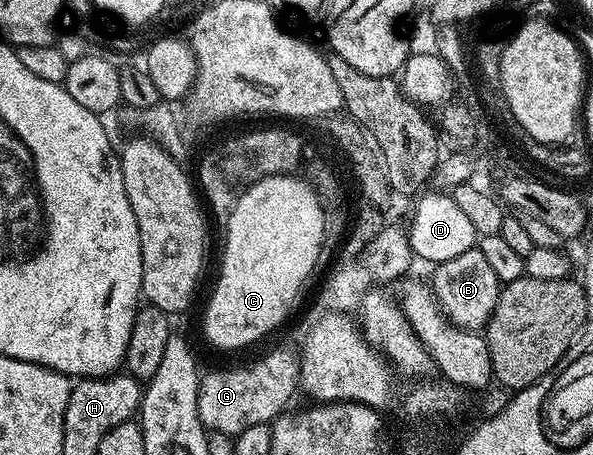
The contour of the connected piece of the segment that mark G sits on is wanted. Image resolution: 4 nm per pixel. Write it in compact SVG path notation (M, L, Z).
M270 352L247 368L222 368L198 382L200 422L210 432L236 437L248 426L270 424L287 411L290 399L300 388L300 360L290 352Z

